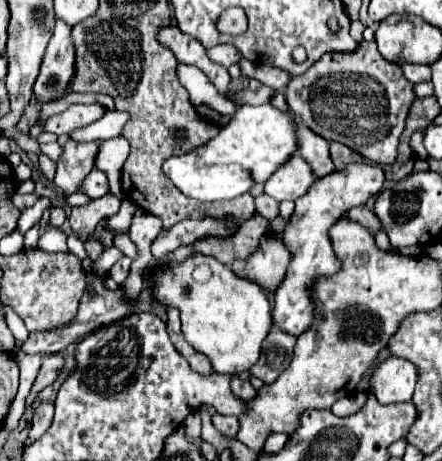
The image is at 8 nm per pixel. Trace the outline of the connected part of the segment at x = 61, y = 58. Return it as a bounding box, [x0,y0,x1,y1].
[34,20,74,104]

